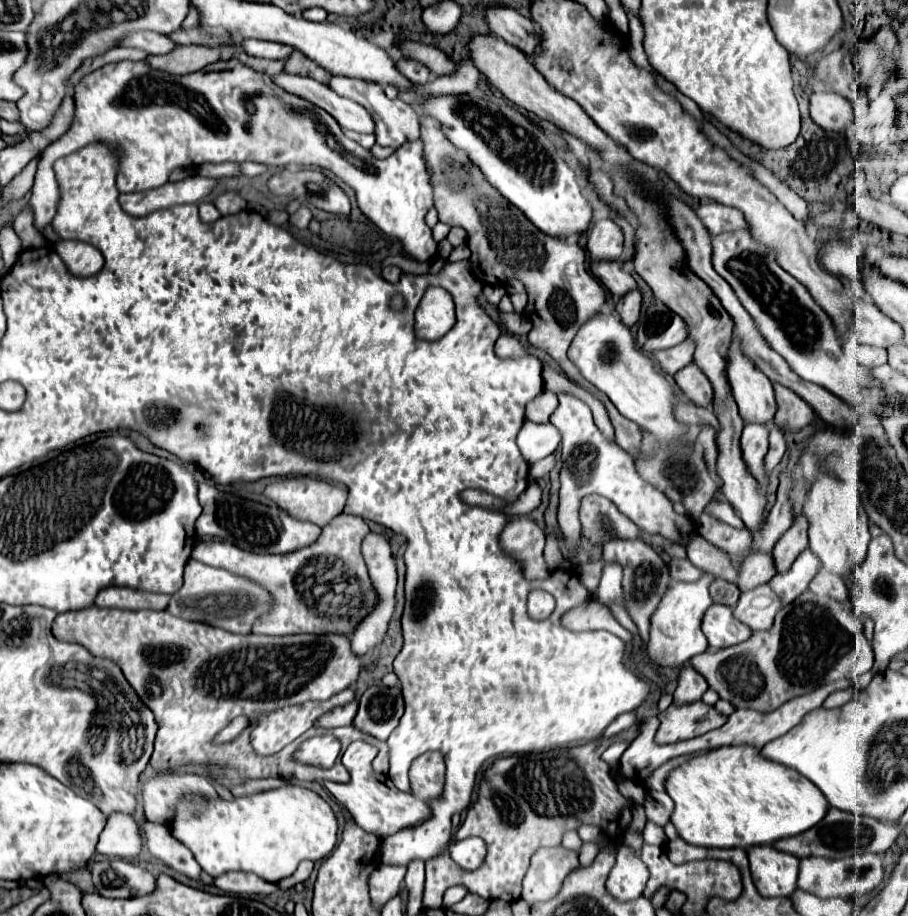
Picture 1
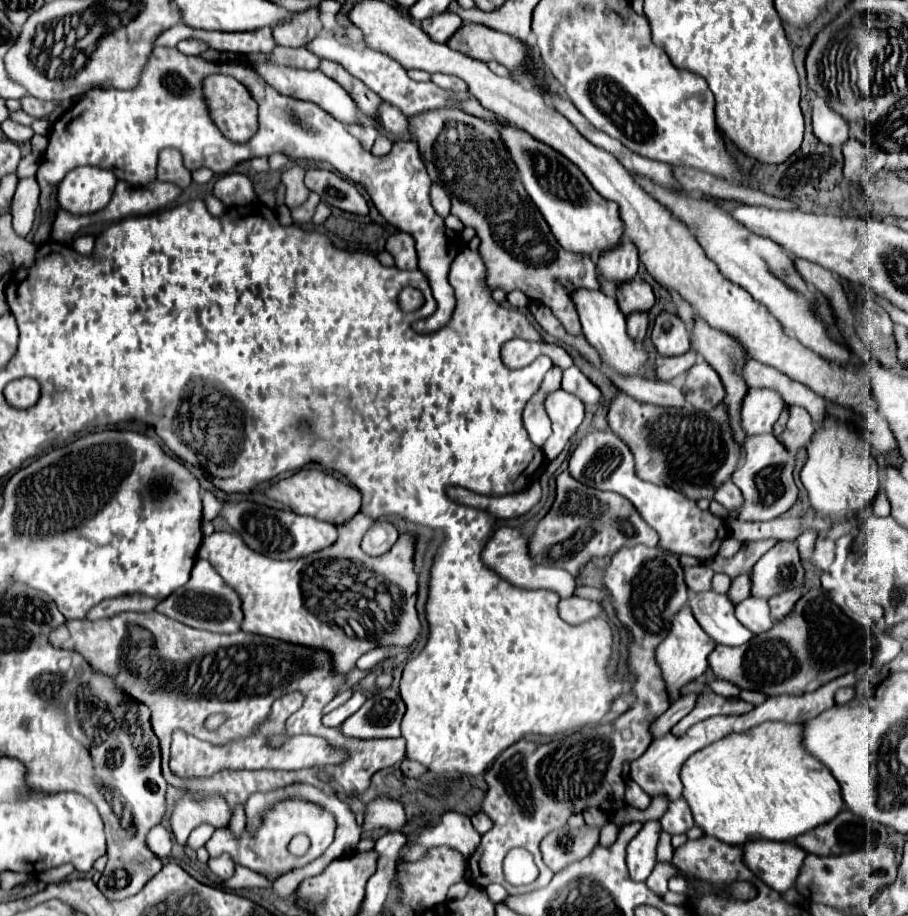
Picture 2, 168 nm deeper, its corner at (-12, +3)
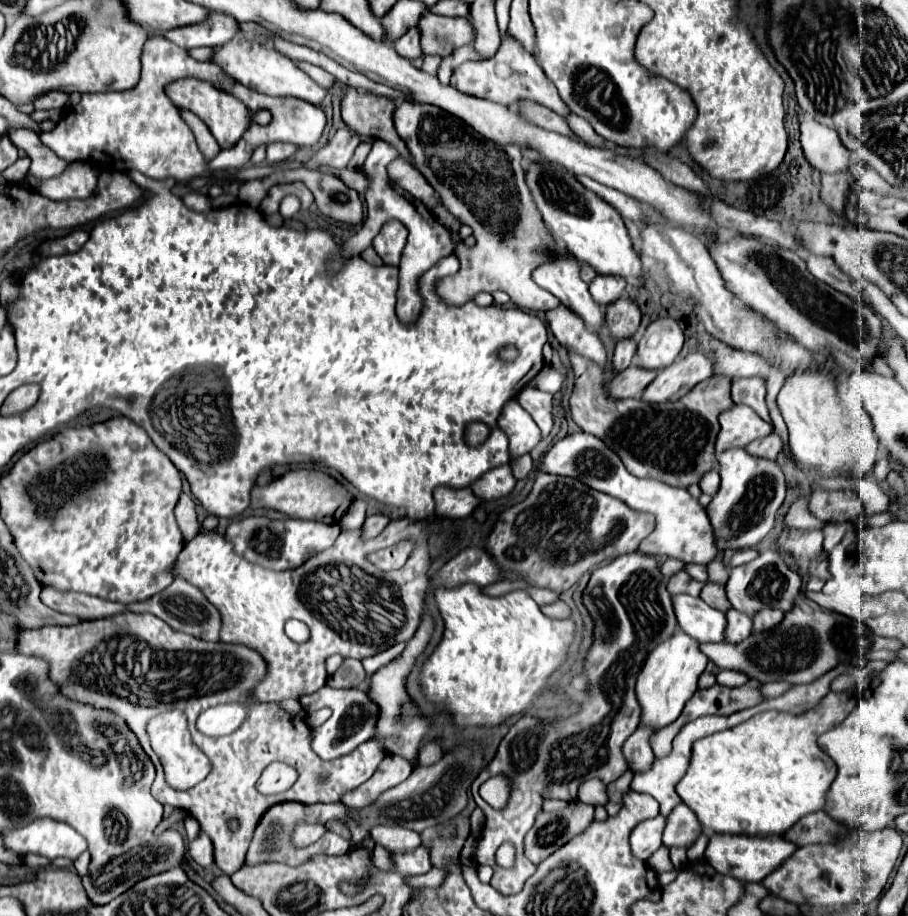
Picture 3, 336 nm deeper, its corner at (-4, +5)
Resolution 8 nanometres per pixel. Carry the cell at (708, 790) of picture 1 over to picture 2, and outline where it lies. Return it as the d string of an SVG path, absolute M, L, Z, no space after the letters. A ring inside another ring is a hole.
M766 721L746 733L732 733L694 753L684 763L680 779L684 783L684 799L692 809L696 825L704 835L716 837L728 845L744 845L756 839L790 841L818 825L824 825L844 809L840 785L834 775L826 765L804 751L802 725Z

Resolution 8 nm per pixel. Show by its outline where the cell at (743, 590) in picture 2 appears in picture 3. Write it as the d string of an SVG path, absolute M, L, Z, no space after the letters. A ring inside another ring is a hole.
M706 583L704 589L702 589L702 593L700 593L700 597L704 599L704 603L708 603L710 607L714 607L714 609L718 609L718 611L724 611L724 613L732 607L732 605L728 603L728 599L726 599L724 587L720 587L720 585L716 585L716 583Z

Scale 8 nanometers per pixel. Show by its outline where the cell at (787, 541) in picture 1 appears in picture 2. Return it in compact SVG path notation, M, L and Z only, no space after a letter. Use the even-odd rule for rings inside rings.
M778 541L752 569L752 595L774 597L784 589L794 589L804 581L796 541Z

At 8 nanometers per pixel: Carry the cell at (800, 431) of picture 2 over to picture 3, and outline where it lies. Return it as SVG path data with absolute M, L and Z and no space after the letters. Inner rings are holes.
M772 433L764 439L756 439L750 445L746 445L746 451L750 451L750 455L758 455L762 459L776 461L778 453L782 451L782 439L776 433Z

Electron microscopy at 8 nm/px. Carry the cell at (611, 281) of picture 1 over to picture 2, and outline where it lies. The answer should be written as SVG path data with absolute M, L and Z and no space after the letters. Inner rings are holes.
M630 279L616 287L616 301L624 315L638 309L648 311L654 305L654 293L652 293L650 283L642 279Z

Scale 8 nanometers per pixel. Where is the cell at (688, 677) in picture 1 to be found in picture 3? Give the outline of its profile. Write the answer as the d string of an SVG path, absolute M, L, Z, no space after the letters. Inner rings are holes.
M638 727L624 743L622 747L622 753L624 753L624 759L628 763L628 769L632 773L638 773L638 771L648 771L654 763L654 753L652 753L652 747L648 745L650 743L650 735L654 731L646 731L644 727Z

